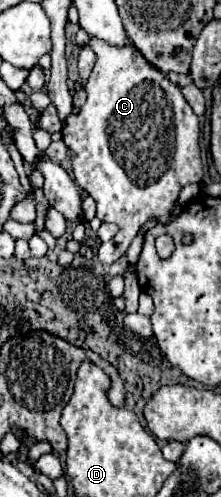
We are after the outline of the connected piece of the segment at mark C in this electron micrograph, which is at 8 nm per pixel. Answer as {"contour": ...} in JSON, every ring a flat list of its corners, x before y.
{"contour":[[90,39,88,45,94,49,98,61,88,77,88,83,84,85,88,93,86,103,78,115,68,117,68,133,64,133,64,143,76,153,72,159,72,171,76,183,98,203,96,215,102,221,116,223,120,227,120,231,108,243,102,243,96,253,100,263,110,265,126,253,130,241,150,217,170,221,176,213,180,213,176,199,184,185,202,181,204,171,200,161,200,123,178,85,172,85,162,71,150,67,132,45,114,47,100,39]]}

